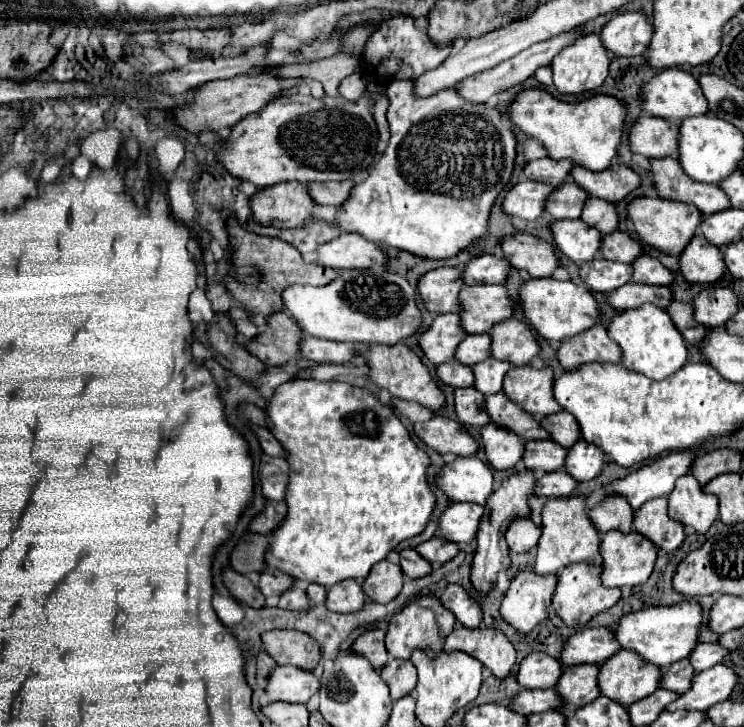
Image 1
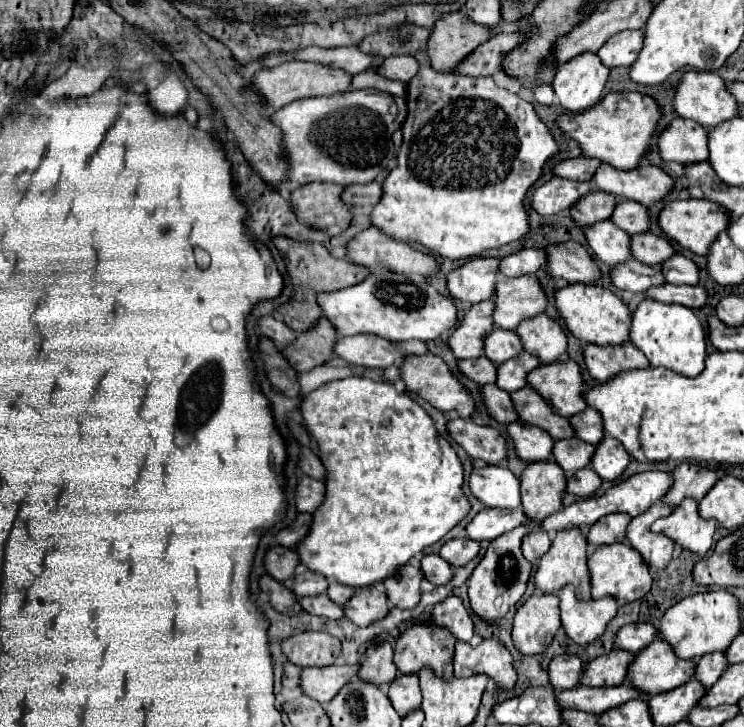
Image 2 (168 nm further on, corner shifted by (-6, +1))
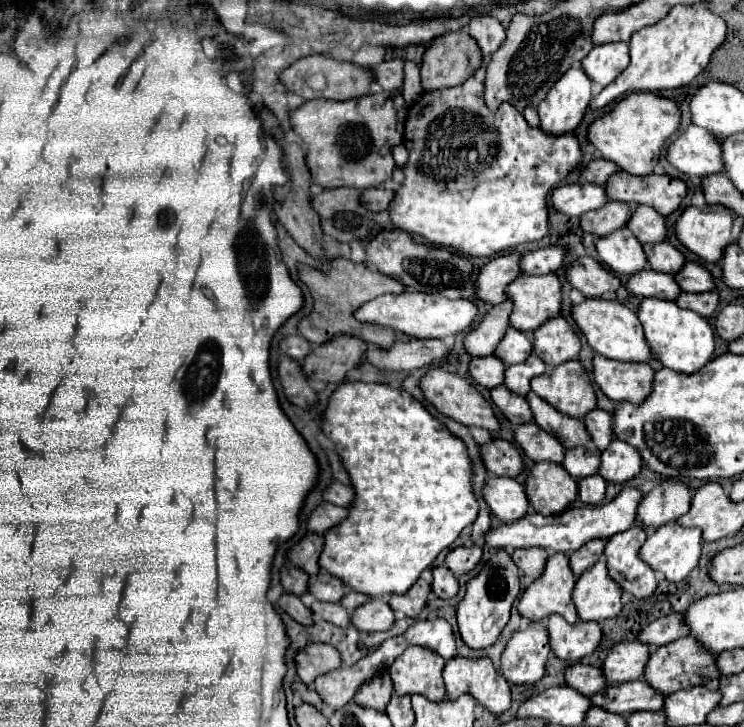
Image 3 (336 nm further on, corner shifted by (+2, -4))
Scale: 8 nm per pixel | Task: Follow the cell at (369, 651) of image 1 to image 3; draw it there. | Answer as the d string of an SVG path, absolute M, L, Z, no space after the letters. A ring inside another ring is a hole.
M380 673L380 675L374 677L374 681L370 681L370 685L362 685L362 689L358 689L354 701L356 701L356 705L370 707L370 709L376 709L376 711L384 711L390 697L392 697L390 675Z

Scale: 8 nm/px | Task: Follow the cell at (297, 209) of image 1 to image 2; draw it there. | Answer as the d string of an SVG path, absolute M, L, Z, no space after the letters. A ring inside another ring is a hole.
M312 182L296 188L290 194L290 204L300 224L316 230L326 230L338 236L350 224L350 206L342 204L342 186L328 182Z

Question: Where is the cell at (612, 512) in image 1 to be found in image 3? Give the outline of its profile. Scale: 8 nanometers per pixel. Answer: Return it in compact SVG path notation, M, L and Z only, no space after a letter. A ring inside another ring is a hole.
M590 541L590 545L584 545L582 549L578 549L578 553L572 553L568 559L574 577L580 577L586 569L590 569L602 557L604 547L606 541Z

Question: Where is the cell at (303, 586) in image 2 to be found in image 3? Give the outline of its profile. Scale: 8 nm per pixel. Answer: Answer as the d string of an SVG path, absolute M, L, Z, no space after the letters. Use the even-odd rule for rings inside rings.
M320 571L320 575L316 577L316 581L312 579L310 583L310 593L318 599L318 601L330 601L330 603L338 603L344 595L346 595L346 585L342 579Z

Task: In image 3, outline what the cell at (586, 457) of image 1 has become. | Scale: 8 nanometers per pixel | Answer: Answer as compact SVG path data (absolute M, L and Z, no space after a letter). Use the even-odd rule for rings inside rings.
M614 439L606 451L602 451L602 465L600 475L606 481L624 483L634 479L642 469L642 457L636 447L632 447L626 441Z

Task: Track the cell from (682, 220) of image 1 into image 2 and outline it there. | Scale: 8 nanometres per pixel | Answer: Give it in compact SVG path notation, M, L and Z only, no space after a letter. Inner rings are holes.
M674 200L668 202L658 214L658 226L662 228L662 232L682 248L700 256L706 256L712 240L716 240L718 232L726 230L726 224L728 224L726 210L710 200L684 200L684 202Z

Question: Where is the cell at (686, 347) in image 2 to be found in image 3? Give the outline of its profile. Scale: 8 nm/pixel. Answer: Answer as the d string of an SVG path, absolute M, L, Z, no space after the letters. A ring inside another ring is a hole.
M644 299L638 309L638 319L644 327L644 335L654 349L656 359L670 369L676 369L680 373L696 373L702 369L714 355L714 333L706 317L680 309L674 301L668 299Z

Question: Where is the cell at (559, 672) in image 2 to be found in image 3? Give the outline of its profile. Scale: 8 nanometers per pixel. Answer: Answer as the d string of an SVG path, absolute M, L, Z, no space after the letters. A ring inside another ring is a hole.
M576 663L566 671L566 685L578 689L580 693L586 693L588 697L610 687L602 669L596 669L592 665L582 665L582 663Z

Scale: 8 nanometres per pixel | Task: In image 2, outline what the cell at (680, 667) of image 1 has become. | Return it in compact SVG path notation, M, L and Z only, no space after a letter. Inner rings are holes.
M714 652L714 654L706 654L696 662L694 668L694 678L698 678L698 682L704 688L710 688L718 676L726 670L726 660L722 656L722 652Z

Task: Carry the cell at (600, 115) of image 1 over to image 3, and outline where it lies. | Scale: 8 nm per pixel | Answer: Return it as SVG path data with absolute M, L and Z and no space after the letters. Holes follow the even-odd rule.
M632 93L624 97L604 117L596 119L588 129L590 143L602 153L604 159L616 161L626 173L650 175L662 155L662 149L680 127L680 109L676 101L654 93Z

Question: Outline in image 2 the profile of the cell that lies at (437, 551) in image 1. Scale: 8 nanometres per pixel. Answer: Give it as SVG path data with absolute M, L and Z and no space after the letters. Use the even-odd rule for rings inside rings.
M454 538L448 540L442 548L440 548L440 556L450 564L450 566L464 566L466 562L470 562L480 550L480 544L470 540L470 538Z

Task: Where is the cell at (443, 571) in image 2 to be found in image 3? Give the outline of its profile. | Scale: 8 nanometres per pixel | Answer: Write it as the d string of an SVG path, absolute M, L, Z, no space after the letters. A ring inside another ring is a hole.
M436 567L436 569L432 569L432 573L434 573L434 581L432 581L434 595L438 595L440 599L456 597L460 583L456 579L456 589L454 589L454 573L448 567Z

